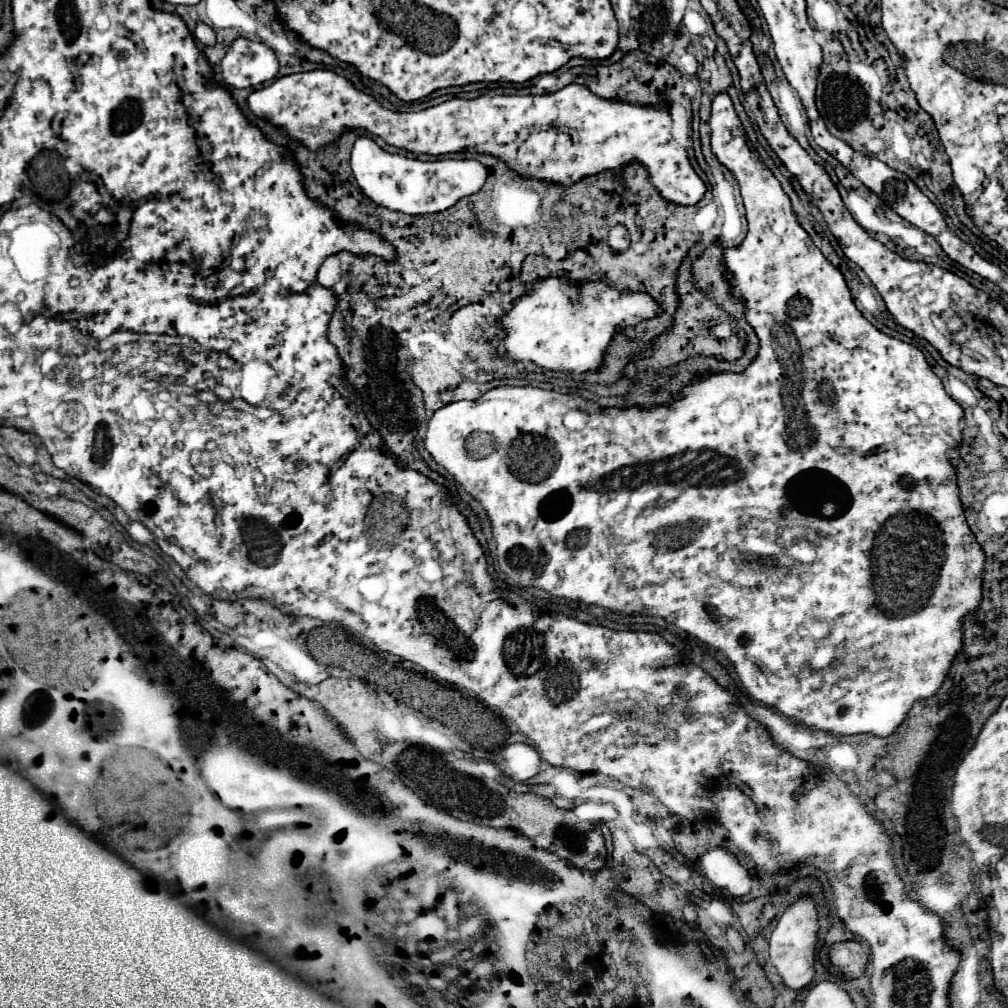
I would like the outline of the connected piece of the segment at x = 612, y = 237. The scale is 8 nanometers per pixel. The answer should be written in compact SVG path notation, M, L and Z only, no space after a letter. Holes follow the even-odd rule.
M616 225L616 227L610 231L610 235L608 235L608 245L610 245L610 249L612 249L614 253L620 253L620 251L628 249L628 245L630 245L630 237L628 237L626 227ZM616 229L620 229L620 231L616 231Z

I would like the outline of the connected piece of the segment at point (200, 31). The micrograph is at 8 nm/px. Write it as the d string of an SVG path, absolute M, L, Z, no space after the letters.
M198 23L198 25L196 25L194 37L196 37L202 45L206 45L206 47L216 45L216 33L214 33L214 29L212 29L210 25L206 25L206 23Z

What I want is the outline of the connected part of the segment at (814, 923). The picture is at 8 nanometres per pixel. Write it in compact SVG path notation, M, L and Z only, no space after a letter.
M800 897L794 905L790 905L780 917L772 937L770 937L770 959L778 969L782 981L794 989L802 991L812 983L814 977L814 951L818 939L818 913L816 905L810 897Z

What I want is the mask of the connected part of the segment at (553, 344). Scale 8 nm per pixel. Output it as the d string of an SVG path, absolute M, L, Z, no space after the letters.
M566 277L536 279L530 293L516 299L512 309L496 321L502 329L496 357L514 363L530 361L550 371L600 371L606 349L618 331L636 327L662 313L660 301L646 291L618 291L608 281L572 283Z

